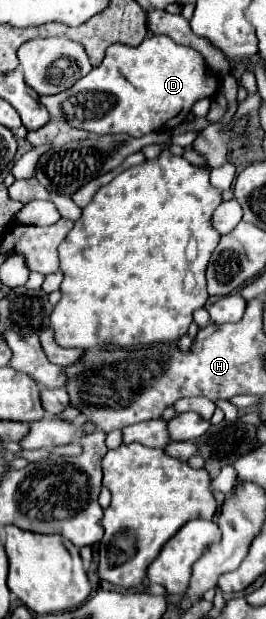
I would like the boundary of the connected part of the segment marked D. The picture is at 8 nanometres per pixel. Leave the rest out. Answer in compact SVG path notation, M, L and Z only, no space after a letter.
M167 35L147 37L139 47L111 45L101 65L79 79L65 93L41 97L49 115L69 127L87 131L113 129L143 137L153 131L171 129L187 119L195 101L217 94L218 75L207 75L207 65L199 51L175 43Z

